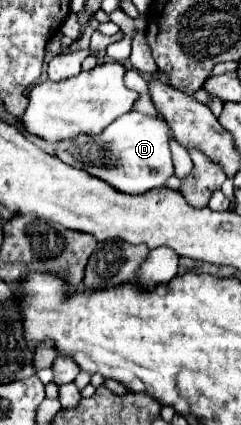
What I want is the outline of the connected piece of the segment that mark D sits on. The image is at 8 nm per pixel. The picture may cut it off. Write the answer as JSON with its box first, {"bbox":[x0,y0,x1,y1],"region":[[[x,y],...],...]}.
{"bbox":[56,111,174,193],"region":[[[130,111],[110,123],[100,135],[80,135],[74,141],[62,141],[56,145],[56,157],[70,163],[76,169],[86,169],[90,175],[106,181],[124,193],[144,193],[156,187],[164,187],[174,175],[170,157],[172,129],[162,115],[144,115]]]}

